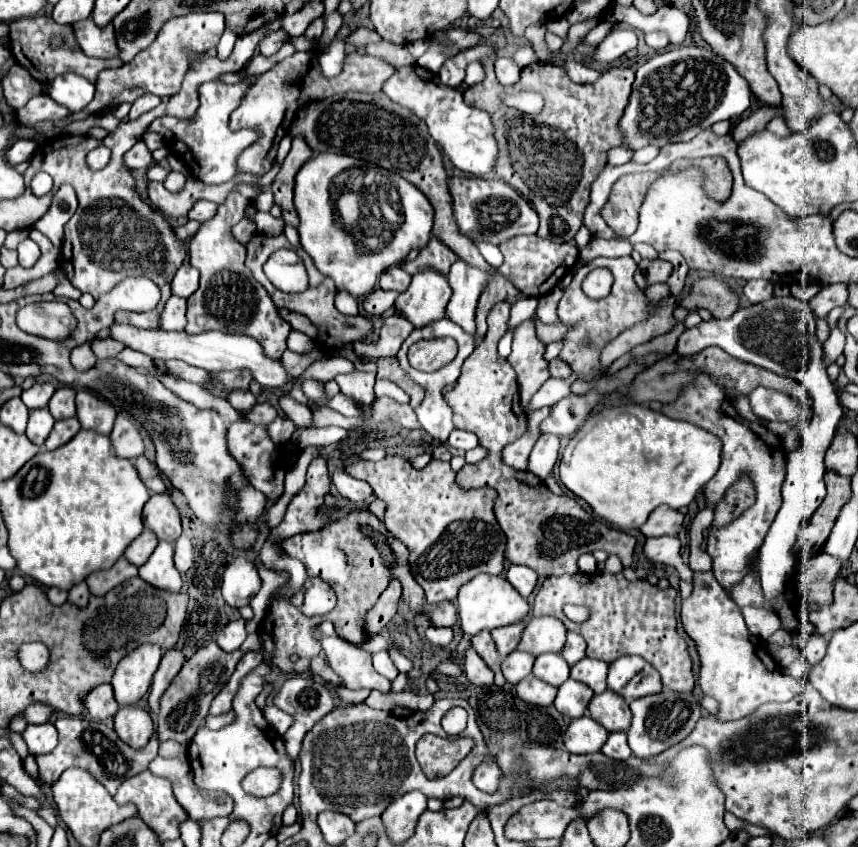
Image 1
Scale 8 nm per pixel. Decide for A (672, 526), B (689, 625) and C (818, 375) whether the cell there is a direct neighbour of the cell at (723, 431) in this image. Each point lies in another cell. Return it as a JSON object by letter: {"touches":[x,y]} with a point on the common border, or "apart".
{"A":"apart","B":{"touches":[717,581]},"C":{"touches":[780,499]}}

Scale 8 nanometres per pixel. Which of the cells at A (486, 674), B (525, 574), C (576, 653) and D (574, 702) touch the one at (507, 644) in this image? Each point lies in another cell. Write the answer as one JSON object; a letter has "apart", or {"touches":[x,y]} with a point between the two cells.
{"A":"apart","B":"apart","C":"apart","D":"apart"}

